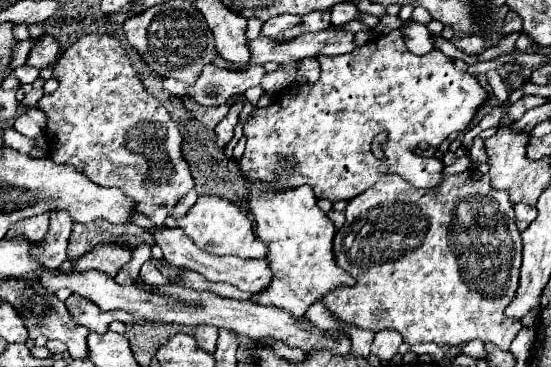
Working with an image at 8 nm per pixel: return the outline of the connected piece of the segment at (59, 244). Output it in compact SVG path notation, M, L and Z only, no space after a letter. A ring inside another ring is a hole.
M52 212L50 214L50 230L44 240L32 246L31 255L40 262L42 268L57 269L66 260L68 240L72 231L72 218L68 214Z

